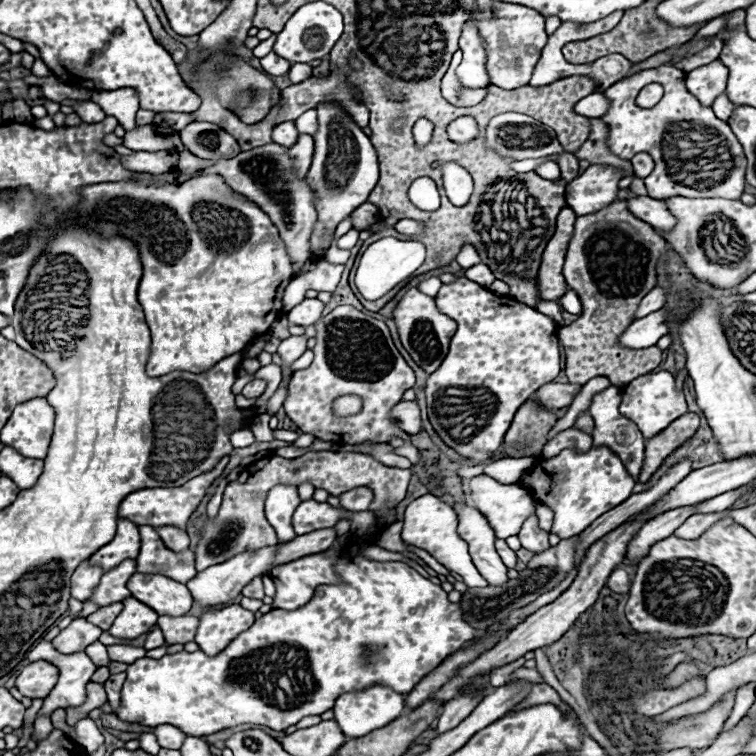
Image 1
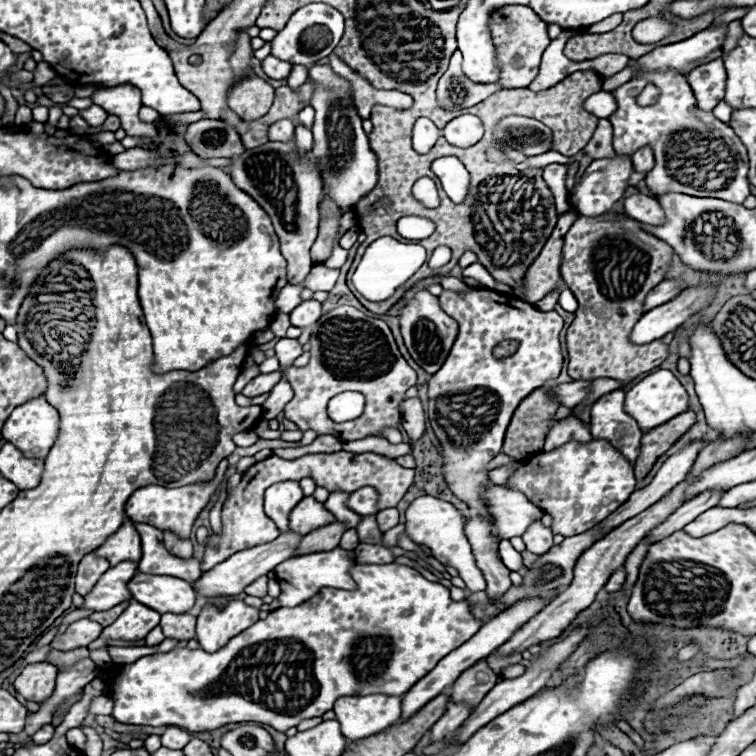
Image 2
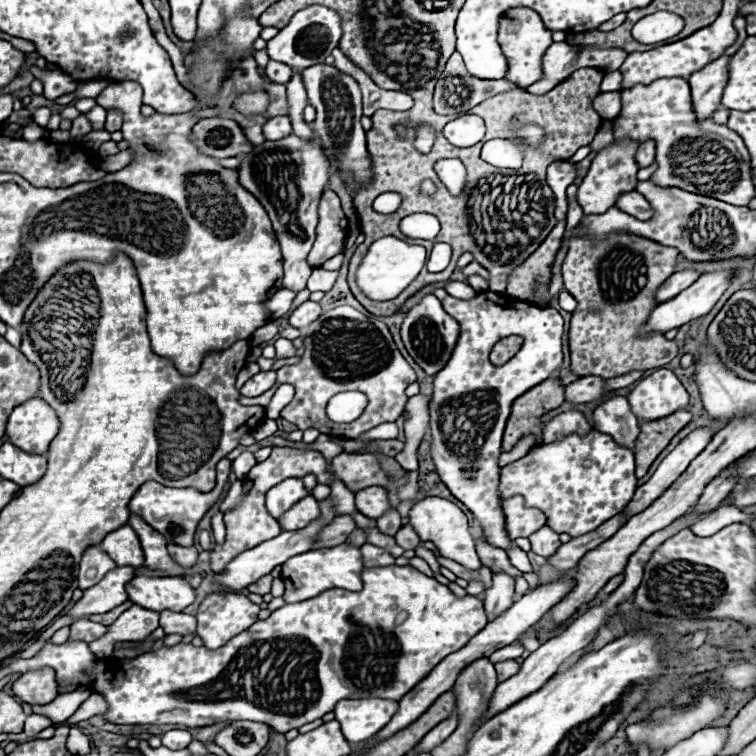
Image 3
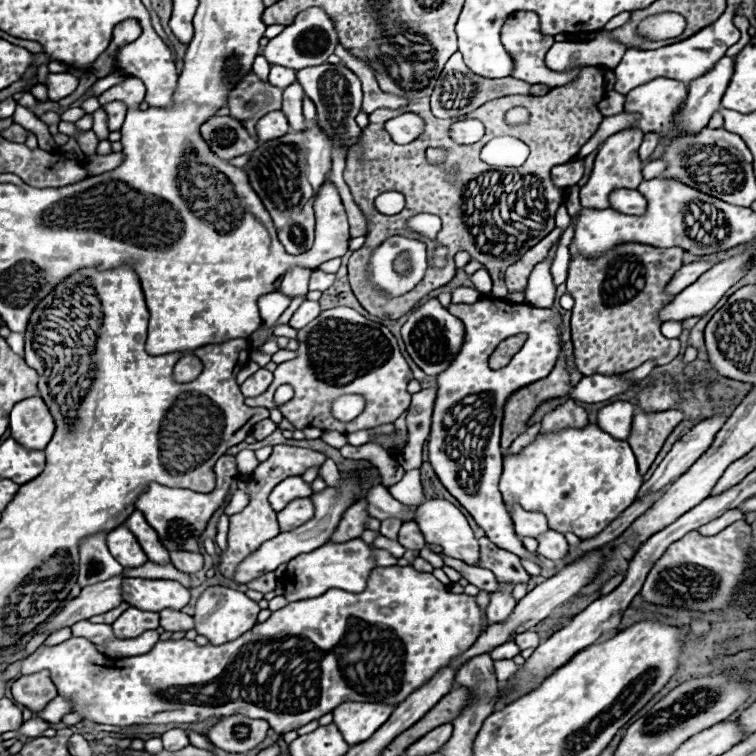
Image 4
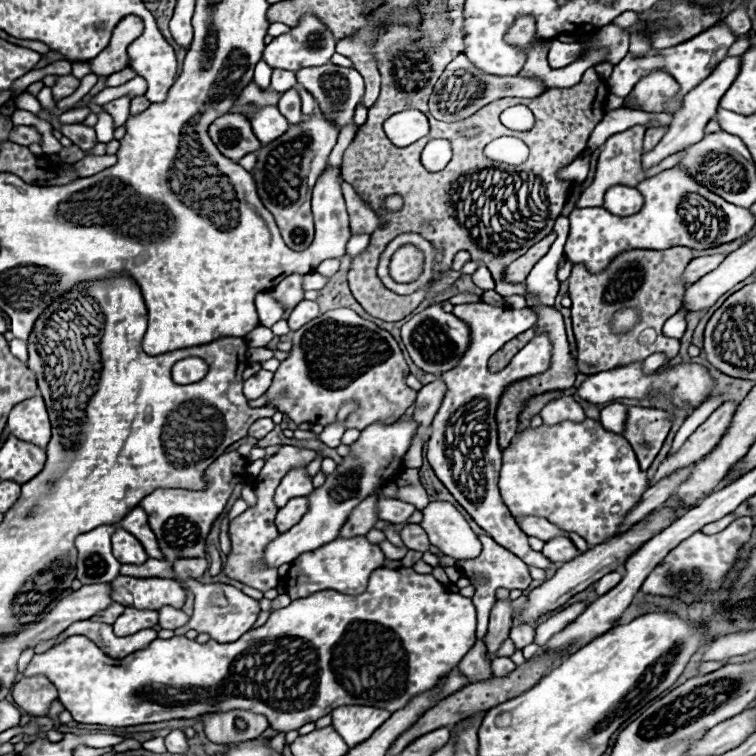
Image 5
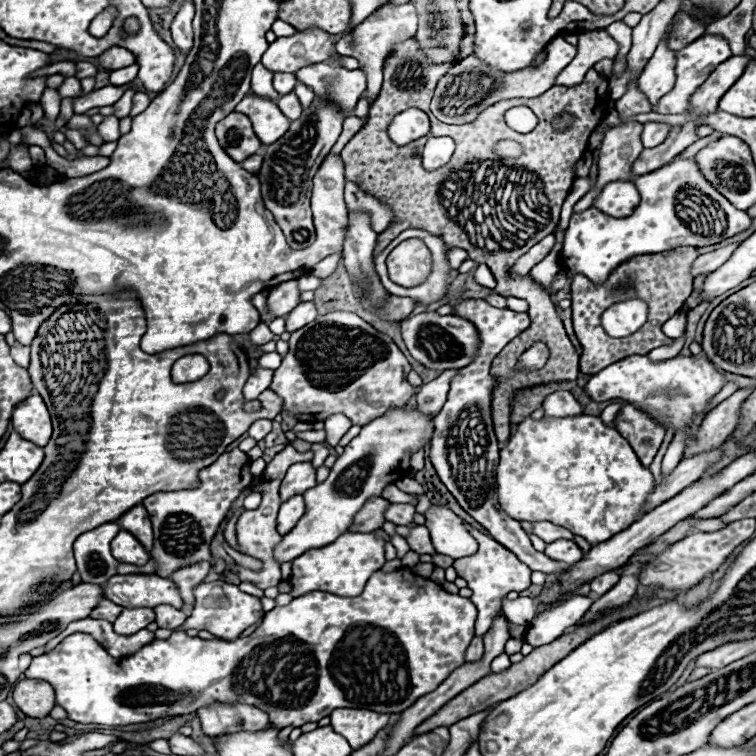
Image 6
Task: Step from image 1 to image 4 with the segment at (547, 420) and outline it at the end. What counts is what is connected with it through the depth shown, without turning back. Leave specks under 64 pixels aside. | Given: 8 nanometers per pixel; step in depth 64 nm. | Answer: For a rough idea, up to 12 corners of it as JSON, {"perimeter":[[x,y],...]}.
{"perimeter":[[562,354],[546,378],[508,398],[502,450],[528,428],[542,402],[564,398],[570,374]]}

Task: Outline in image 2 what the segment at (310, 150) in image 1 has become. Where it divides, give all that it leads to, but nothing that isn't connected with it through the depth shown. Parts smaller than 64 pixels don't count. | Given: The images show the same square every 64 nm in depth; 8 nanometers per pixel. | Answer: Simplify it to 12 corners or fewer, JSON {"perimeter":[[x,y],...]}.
{"perimeter":[[296,126],[296,142],[302,154],[312,150],[312,132]]}

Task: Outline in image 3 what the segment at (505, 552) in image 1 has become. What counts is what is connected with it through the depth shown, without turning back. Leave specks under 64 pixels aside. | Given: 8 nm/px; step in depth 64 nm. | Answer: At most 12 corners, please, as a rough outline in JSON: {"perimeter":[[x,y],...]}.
{"perimeter":[[508,546],[506,554],[514,568],[532,572],[526,554],[518,546]]}

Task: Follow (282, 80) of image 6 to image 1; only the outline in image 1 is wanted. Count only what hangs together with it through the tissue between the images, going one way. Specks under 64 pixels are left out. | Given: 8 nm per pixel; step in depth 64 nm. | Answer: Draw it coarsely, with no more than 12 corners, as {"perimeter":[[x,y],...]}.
{"perimeter":[[274,51],[261,58],[264,72],[286,76],[291,63]]}

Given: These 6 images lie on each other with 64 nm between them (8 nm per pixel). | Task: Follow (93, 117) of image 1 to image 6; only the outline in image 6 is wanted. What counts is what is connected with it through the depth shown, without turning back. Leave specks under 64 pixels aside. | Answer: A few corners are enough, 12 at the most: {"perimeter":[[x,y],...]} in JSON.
{"perimeter":[[104,116],[98,132],[104,142],[120,138],[118,118]]}

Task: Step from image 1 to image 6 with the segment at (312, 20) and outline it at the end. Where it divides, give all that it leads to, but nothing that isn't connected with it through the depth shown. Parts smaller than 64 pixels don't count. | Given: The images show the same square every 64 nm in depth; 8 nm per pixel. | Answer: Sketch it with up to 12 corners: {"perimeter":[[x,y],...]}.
{"perimeter":[[320,28],[276,38],[262,56],[270,72],[296,72],[330,58]]}

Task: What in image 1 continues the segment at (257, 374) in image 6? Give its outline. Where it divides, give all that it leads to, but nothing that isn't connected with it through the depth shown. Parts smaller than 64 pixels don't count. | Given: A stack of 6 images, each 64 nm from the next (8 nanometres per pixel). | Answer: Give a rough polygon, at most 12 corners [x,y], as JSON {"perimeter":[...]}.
{"perimeter":[[252,380],[244,386],[242,396],[258,398],[266,390],[264,380]]}

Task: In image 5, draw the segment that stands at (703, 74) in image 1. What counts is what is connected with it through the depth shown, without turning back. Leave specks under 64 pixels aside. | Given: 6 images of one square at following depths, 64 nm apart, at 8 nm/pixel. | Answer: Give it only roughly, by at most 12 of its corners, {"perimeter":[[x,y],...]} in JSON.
{"perimeter":[[724,58],[674,112],[642,168],[696,144],[734,82],[740,58]]}

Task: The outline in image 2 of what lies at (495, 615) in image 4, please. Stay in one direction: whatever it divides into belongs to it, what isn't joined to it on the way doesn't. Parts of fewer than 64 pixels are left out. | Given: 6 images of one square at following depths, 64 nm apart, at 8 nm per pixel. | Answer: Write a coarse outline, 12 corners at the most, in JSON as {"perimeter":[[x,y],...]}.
{"perimeter":[[482,516],[464,520],[476,566],[492,600],[512,586],[498,556],[492,526]]}

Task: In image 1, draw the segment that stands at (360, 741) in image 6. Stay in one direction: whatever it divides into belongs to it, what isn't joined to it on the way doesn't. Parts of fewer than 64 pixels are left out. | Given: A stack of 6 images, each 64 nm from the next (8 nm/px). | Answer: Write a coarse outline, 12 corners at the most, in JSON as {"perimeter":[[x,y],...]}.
{"perimeter":[[382,686],[346,692],[334,704],[348,738],[402,714],[404,696]]}

